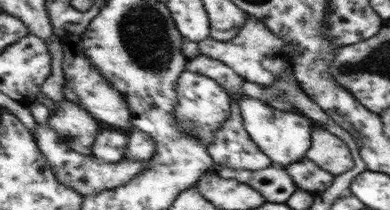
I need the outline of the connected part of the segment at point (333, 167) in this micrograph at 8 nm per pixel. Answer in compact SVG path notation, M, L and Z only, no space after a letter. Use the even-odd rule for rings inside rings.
M314 125L312 129L312 147L308 149L306 157L332 175L346 173L354 167L354 159L348 145L320 125Z

